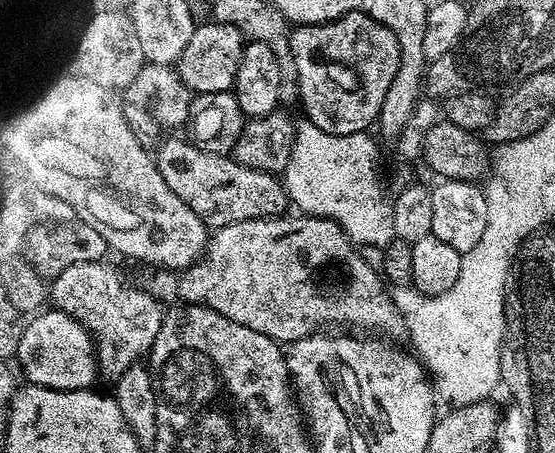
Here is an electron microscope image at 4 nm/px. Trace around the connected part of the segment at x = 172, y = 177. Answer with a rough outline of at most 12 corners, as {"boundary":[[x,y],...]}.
{"boundary":[[167,137],[158,171],[208,228],[287,213],[275,175]]}

